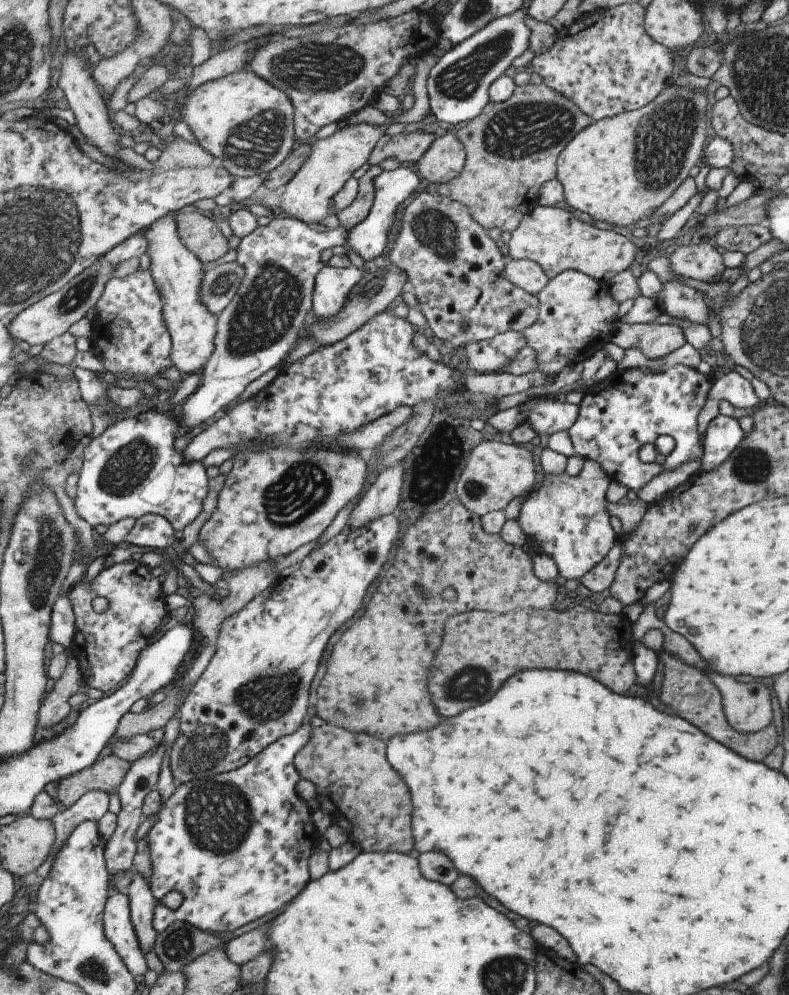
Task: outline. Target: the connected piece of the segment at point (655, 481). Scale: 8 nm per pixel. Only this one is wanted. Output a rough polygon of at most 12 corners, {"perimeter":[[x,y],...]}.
{"perimeter":[[697,458],[665,468],[637,490],[635,496],[649,504],[699,471]]}

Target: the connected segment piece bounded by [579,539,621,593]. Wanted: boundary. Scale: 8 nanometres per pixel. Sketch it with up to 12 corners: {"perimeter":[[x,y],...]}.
{"perimeter":[[620,539],[579,582],[592,593],[608,590],[621,556]]}

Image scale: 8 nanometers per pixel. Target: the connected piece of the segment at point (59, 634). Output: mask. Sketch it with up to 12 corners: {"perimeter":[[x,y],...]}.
{"perimeter":[[66,593],[52,612],[50,641],[72,649],[76,616]]}

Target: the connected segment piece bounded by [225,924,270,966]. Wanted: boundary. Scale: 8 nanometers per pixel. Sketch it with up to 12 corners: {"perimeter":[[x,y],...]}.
{"perimeter":[[268,924],[228,941],[226,953],[243,966],[269,946]]}

